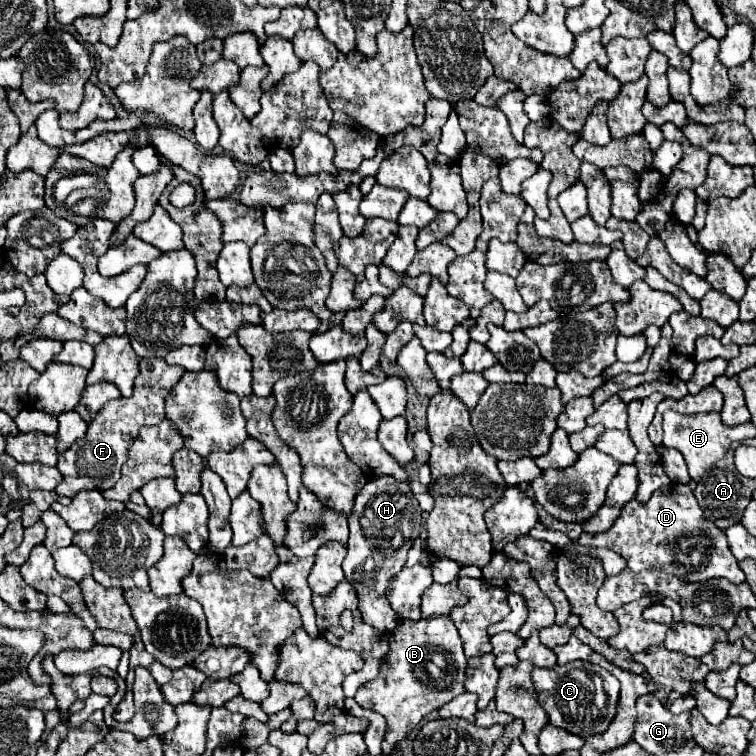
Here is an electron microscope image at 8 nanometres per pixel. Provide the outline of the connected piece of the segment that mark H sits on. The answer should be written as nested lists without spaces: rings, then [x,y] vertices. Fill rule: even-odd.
[[[382,476],[372,478],[358,492],[354,500],[352,514],[348,516],[350,538],[348,538],[348,554],[344,558],[344,574],[346,580],[354,584],[360,598],[360,612],[366,624],[376,630],[392,632],[398,624],[398,616],[384,600],[384,592],[396,572],[400,572],[406,564],[406,554],[420,536],[422,528],[422,510],[406,482],[398,482],[396,478]]]

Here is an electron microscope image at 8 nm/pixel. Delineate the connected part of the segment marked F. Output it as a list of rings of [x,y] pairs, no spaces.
[[[142,358],[140,360],[140,376],[134,384],[134,394],[130,398],[118,398],[108,402],[98,416],[88,424],[88,432],[84,438],[74,442],[70,450],[58,454],[58,470],[64,480],[56,486],[58,496],[70,496],[82,490],[106,490],[114,486],[120,478],[120,470],[128,458],[128,446],[138,438],[144,426],[154,426],[166,416],[166,394],[184,374],[182,366],[170,366],[164,358]]]

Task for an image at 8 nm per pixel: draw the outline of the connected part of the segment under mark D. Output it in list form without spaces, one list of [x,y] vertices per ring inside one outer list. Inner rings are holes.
[[[670,484],[656,490],[644,504],[630,500],[610,530],[602,534],[582,532],[578,544],[614,550],[626,560],[632,572],[664,570],[686,582],[706,582],[710,578],[726,578],[734,584],[744,582],[744,574],[728,550],[724,532],[702,514],[694,492],[680,484]]]

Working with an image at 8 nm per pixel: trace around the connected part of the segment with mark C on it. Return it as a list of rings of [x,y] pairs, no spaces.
[[[574,660],[554,668],[534,668],[532,678],[538,702],[550,716],[552,726],[588,738],[604,732],[616,714],[620,682],[610,672],[588,660]]]

